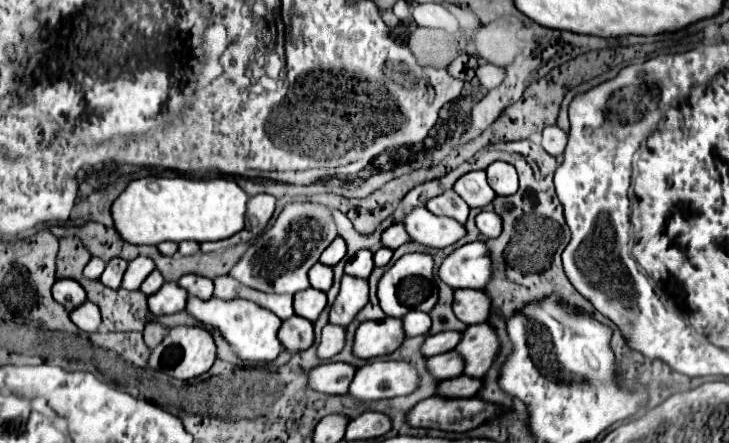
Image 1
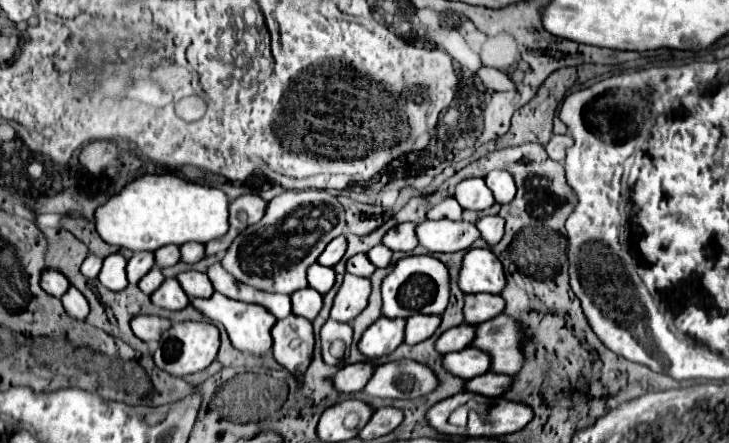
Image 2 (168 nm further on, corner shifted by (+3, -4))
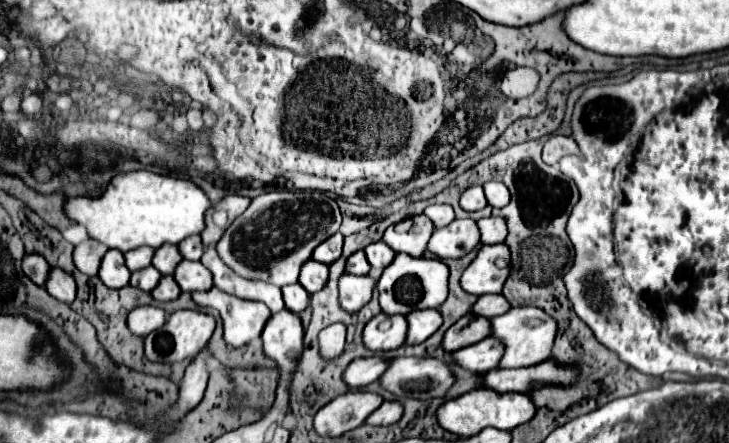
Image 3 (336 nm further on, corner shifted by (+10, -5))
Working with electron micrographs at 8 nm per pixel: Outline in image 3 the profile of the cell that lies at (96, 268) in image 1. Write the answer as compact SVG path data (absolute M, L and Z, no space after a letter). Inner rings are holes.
M86 240L86 242L82 242L74 248L74 266L86 276L96 276L98 274L100 260L102 260L98 246L100 246L100 242Z

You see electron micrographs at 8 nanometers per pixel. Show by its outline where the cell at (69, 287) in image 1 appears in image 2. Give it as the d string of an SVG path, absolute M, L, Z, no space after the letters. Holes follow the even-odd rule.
M43 269L41 271L41 287L53 297L61 297L65 293L65 289L69 289L69 281L63 273L59 273L55 269Z

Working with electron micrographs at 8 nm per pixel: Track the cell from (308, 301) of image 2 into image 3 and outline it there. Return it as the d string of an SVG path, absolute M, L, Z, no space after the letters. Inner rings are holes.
M290 284L282 288L282 296L286 302L286 308L294 314L300 314L310 306L310 294L300 284Z

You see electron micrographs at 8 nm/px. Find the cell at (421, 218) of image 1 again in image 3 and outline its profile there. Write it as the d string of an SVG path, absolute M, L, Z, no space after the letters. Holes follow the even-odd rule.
M454 220L444 228L436 228L430 236L428 250L436 258L460 258L480 242L474 220Z

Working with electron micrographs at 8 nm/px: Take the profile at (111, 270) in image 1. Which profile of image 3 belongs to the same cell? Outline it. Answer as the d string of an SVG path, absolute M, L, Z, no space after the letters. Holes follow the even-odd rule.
M108 250L102 258L98 278L108 286L108 288L122 288L130 280L130 272L124 264L124 254L118 250Z

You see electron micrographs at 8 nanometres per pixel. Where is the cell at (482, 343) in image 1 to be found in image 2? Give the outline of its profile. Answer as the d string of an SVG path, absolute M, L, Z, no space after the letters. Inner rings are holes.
M497 315L477 327L473 347L483 349L491 357L491 371L517 375L525 363L523 343L527 341L521 321L509 315Z

